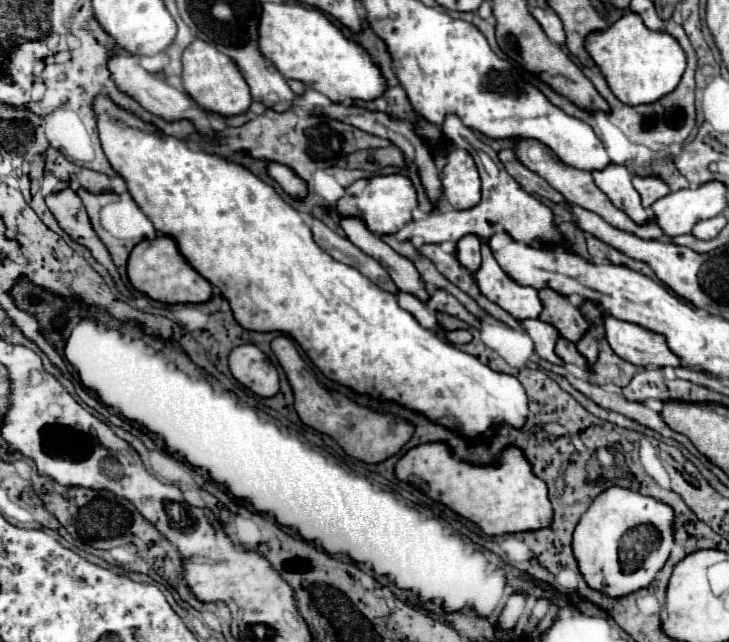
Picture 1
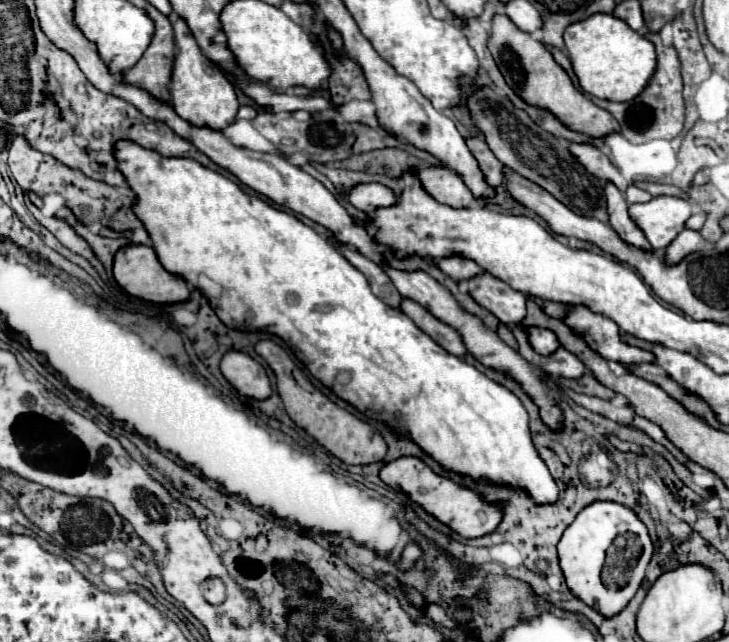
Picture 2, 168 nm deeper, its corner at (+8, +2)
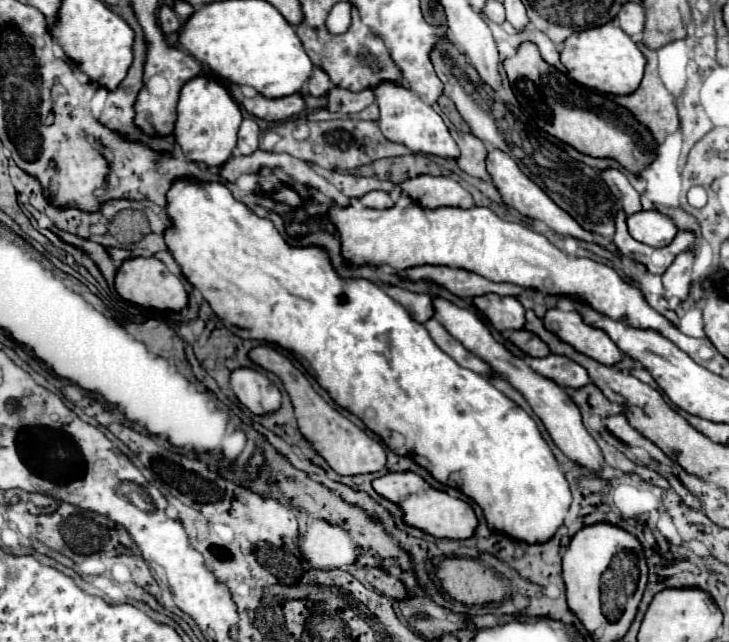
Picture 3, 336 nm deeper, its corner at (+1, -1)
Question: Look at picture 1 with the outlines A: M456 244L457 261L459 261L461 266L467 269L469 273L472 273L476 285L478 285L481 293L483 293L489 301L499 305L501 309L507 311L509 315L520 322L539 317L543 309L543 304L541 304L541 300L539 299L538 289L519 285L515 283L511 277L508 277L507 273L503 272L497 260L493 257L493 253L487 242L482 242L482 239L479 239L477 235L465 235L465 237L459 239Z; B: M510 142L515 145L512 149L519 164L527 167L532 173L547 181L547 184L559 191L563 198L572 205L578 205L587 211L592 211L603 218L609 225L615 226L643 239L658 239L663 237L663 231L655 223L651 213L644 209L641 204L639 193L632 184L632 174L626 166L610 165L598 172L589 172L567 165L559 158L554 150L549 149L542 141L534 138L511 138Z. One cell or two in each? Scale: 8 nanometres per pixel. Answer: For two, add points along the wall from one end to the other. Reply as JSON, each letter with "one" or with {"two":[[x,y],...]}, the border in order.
{"A":{"two":[[482,242],[480,244],[481,263],[473,275]]},"B":{"two":[[592,172],[596,185],[633,221],[644,224],[651,217]]}}

